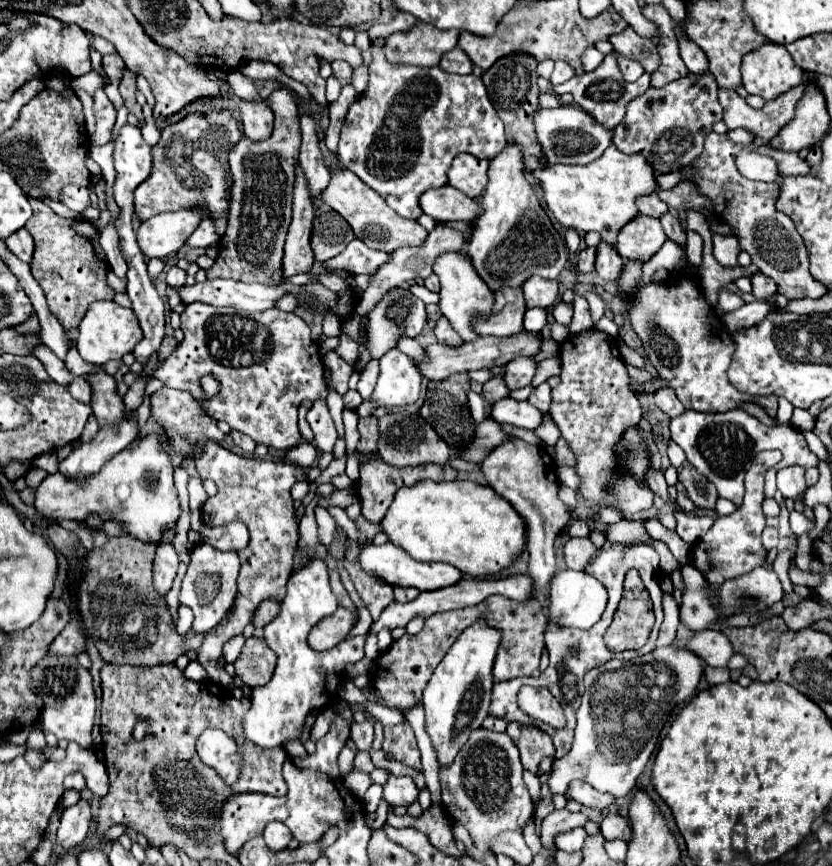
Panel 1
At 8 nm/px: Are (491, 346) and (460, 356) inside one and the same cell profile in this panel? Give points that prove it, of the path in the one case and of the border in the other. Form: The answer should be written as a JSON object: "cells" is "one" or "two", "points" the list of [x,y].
{"cells":"one","points":[[476,356]]}

